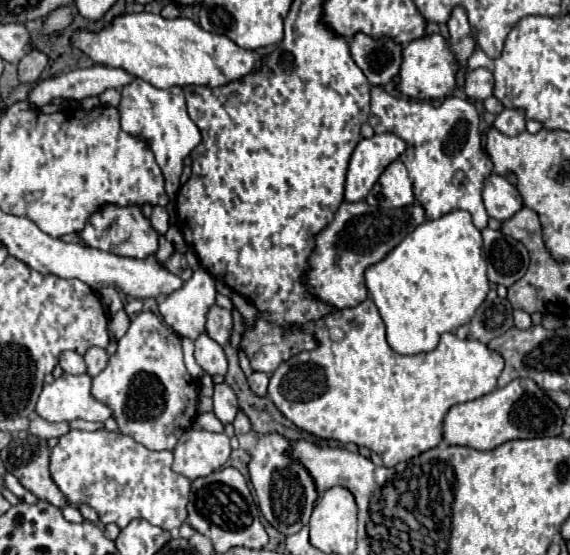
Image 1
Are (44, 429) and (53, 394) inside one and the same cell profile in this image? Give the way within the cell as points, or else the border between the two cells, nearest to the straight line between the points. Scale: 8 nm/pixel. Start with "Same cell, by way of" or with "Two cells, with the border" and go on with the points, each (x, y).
Two cells, with the border (35, 414), (36, 416), (42, 417), (44, 420), (50, 422), (73, 422), (74, 420), (82, 420), (86, 422)

